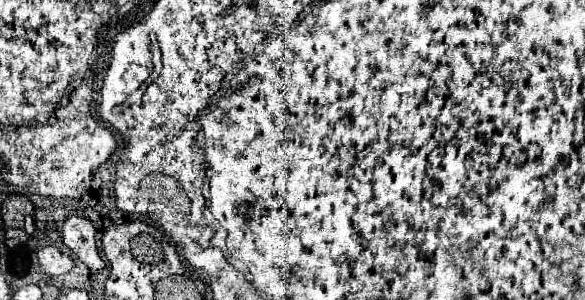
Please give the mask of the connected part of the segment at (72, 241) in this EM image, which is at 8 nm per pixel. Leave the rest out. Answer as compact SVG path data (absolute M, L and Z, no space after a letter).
M68 216L62 226L62 240L92 272L102 270L106 264L102 262L96 248L96 228L90 220L80 216Z

